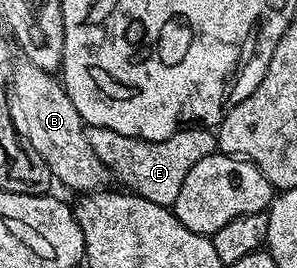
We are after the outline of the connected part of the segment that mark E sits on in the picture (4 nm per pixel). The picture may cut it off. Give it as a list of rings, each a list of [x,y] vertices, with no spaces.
[[[102,127],[89,128],[87,135],[94,155],[102,159],[113,178],[117,182],[120,180],[127,192],[137,193],[142,199],[167,207],[175,206],[178,191],[182,191],[182,182],[186,180],[186,175],[190,175],[190,167],[218,149],[217,134],[208,127],[184,127],[161,141],[118,135],[118,131]]]

